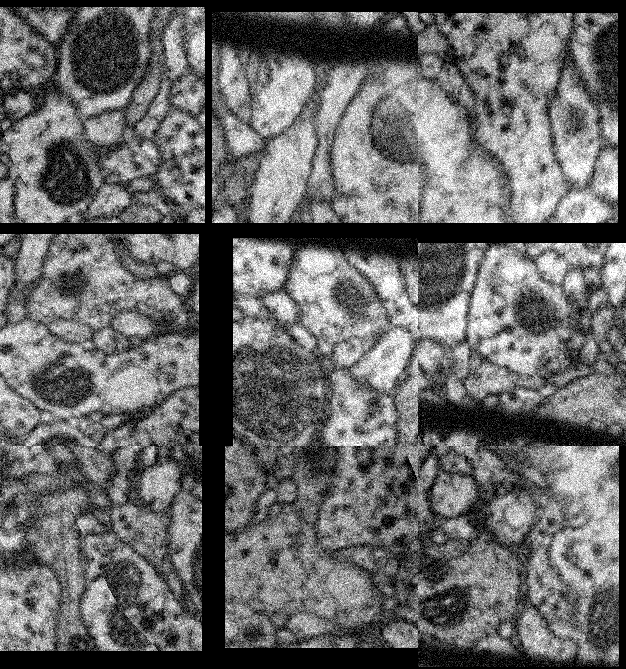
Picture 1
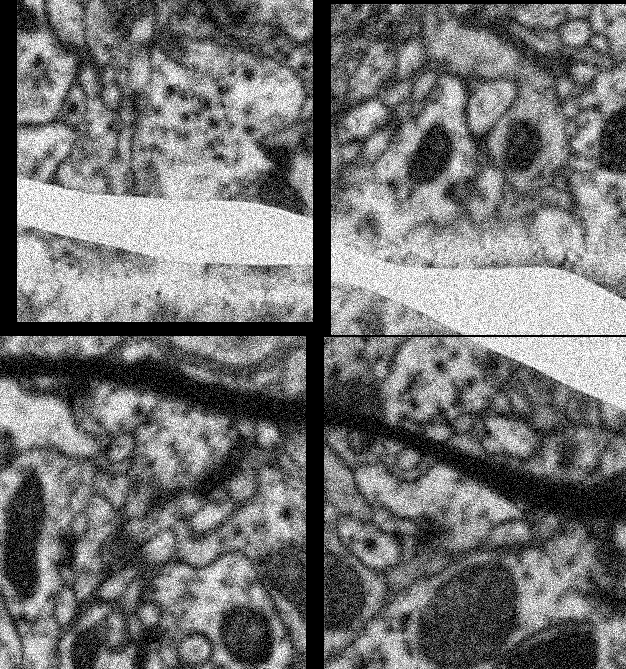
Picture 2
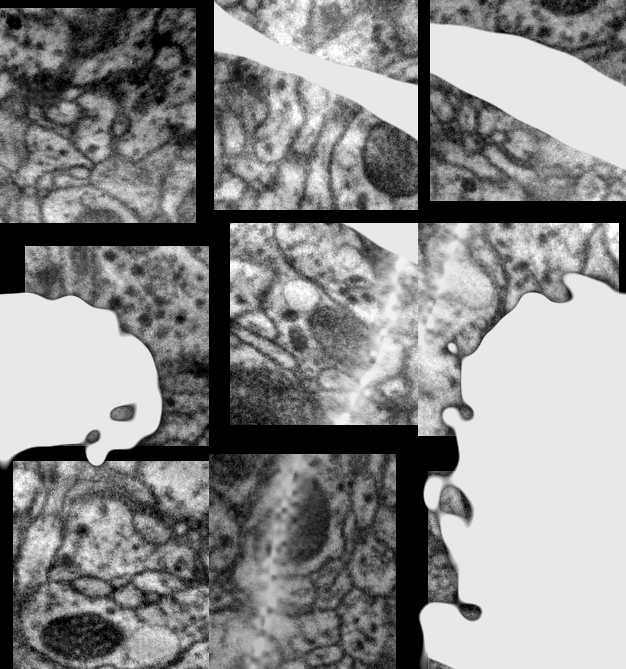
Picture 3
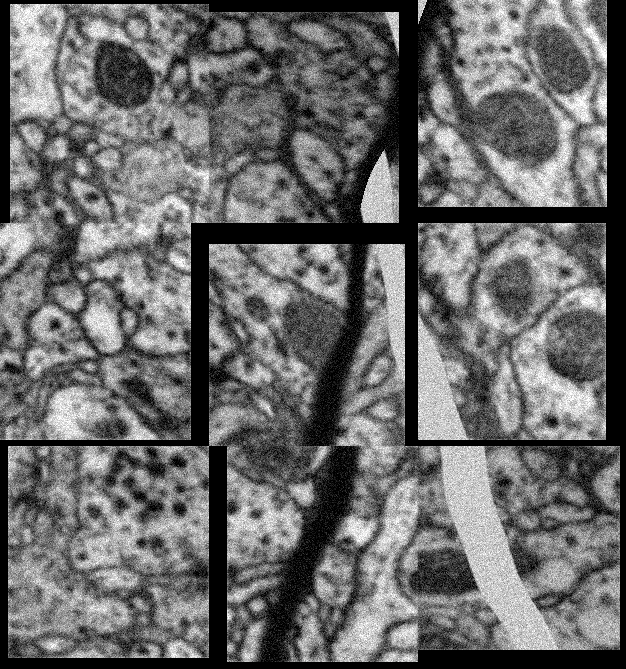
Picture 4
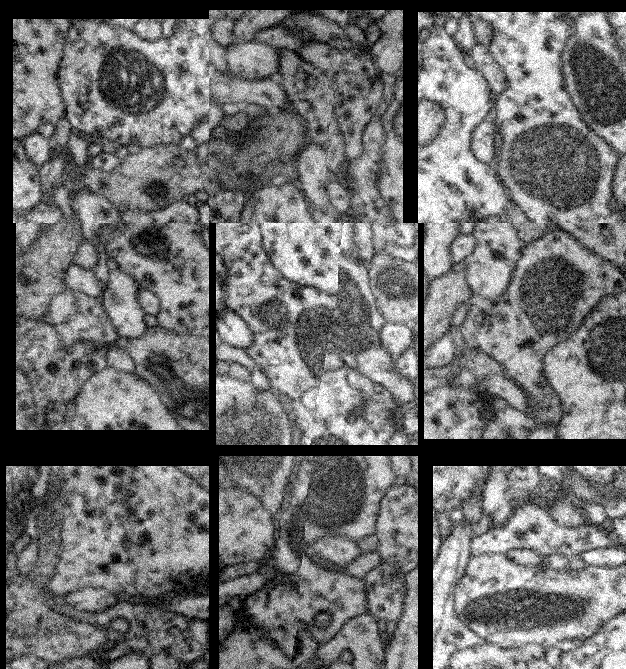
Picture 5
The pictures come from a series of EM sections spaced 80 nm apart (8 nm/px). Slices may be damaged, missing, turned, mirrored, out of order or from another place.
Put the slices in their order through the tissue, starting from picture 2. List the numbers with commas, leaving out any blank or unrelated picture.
2, 5, 4, 3, 1

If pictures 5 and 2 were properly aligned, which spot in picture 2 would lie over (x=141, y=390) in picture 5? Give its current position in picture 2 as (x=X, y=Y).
(x=280, y=123)

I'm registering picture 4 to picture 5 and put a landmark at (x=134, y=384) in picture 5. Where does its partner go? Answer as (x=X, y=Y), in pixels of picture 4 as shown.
(x=104, y=400)

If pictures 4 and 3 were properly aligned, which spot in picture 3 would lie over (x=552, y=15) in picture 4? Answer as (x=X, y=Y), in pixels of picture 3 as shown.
(x=594, y=245)

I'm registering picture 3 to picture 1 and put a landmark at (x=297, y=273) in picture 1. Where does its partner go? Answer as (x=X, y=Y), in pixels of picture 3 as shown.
(x=284, y=304)

